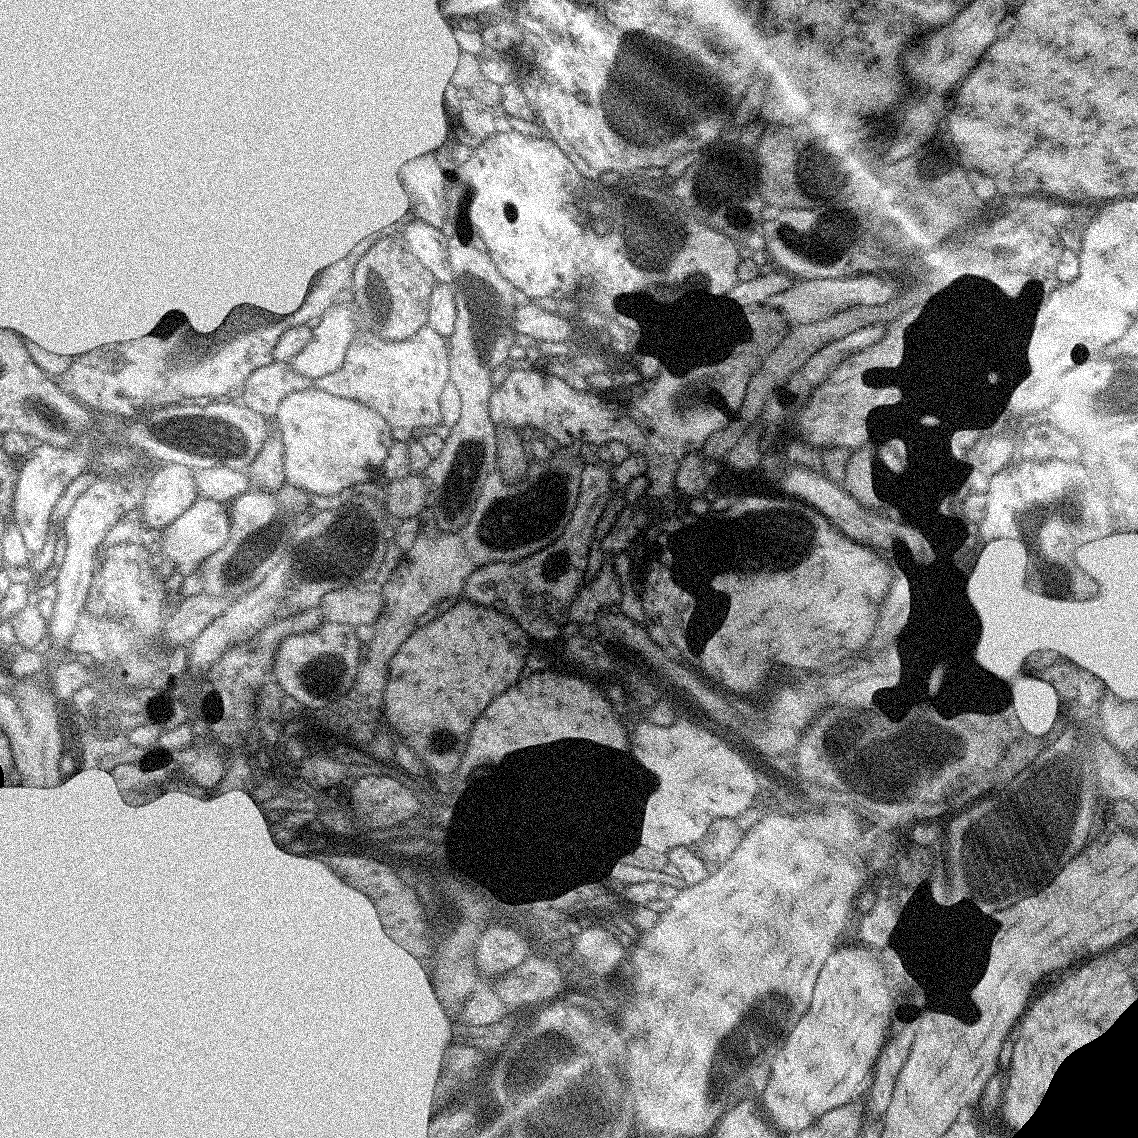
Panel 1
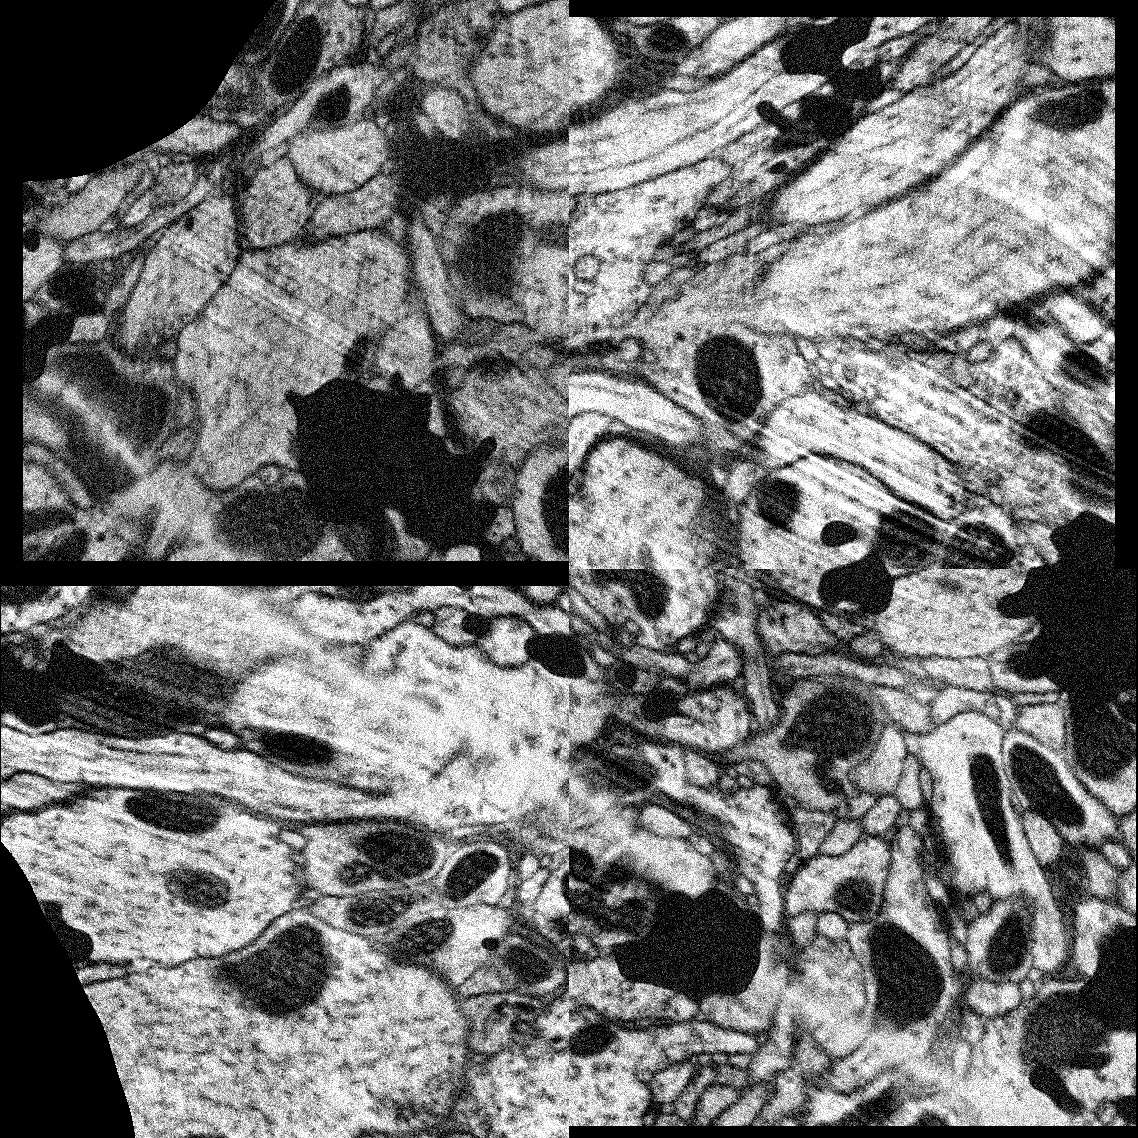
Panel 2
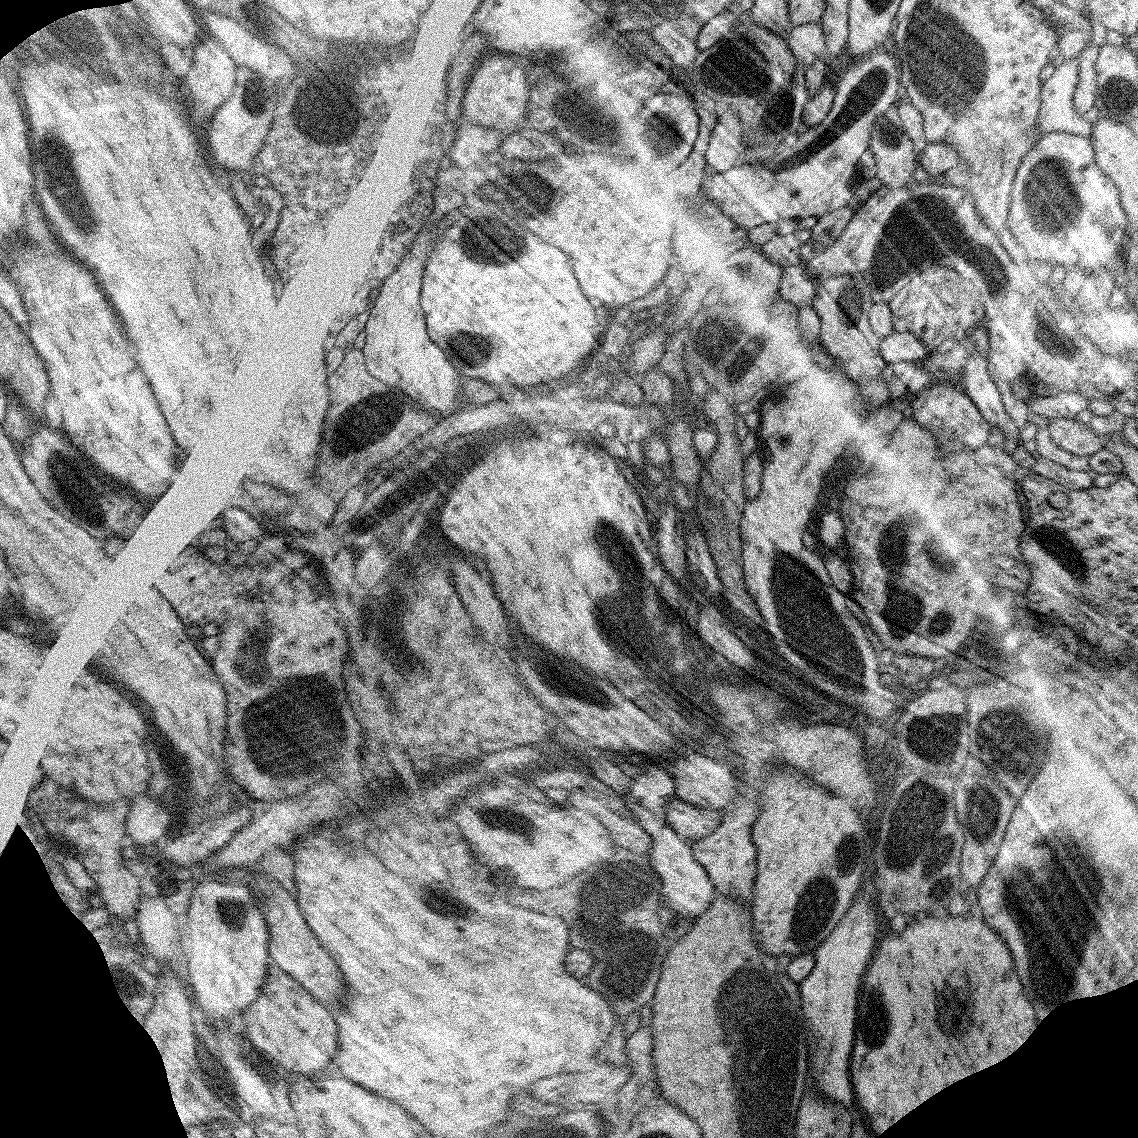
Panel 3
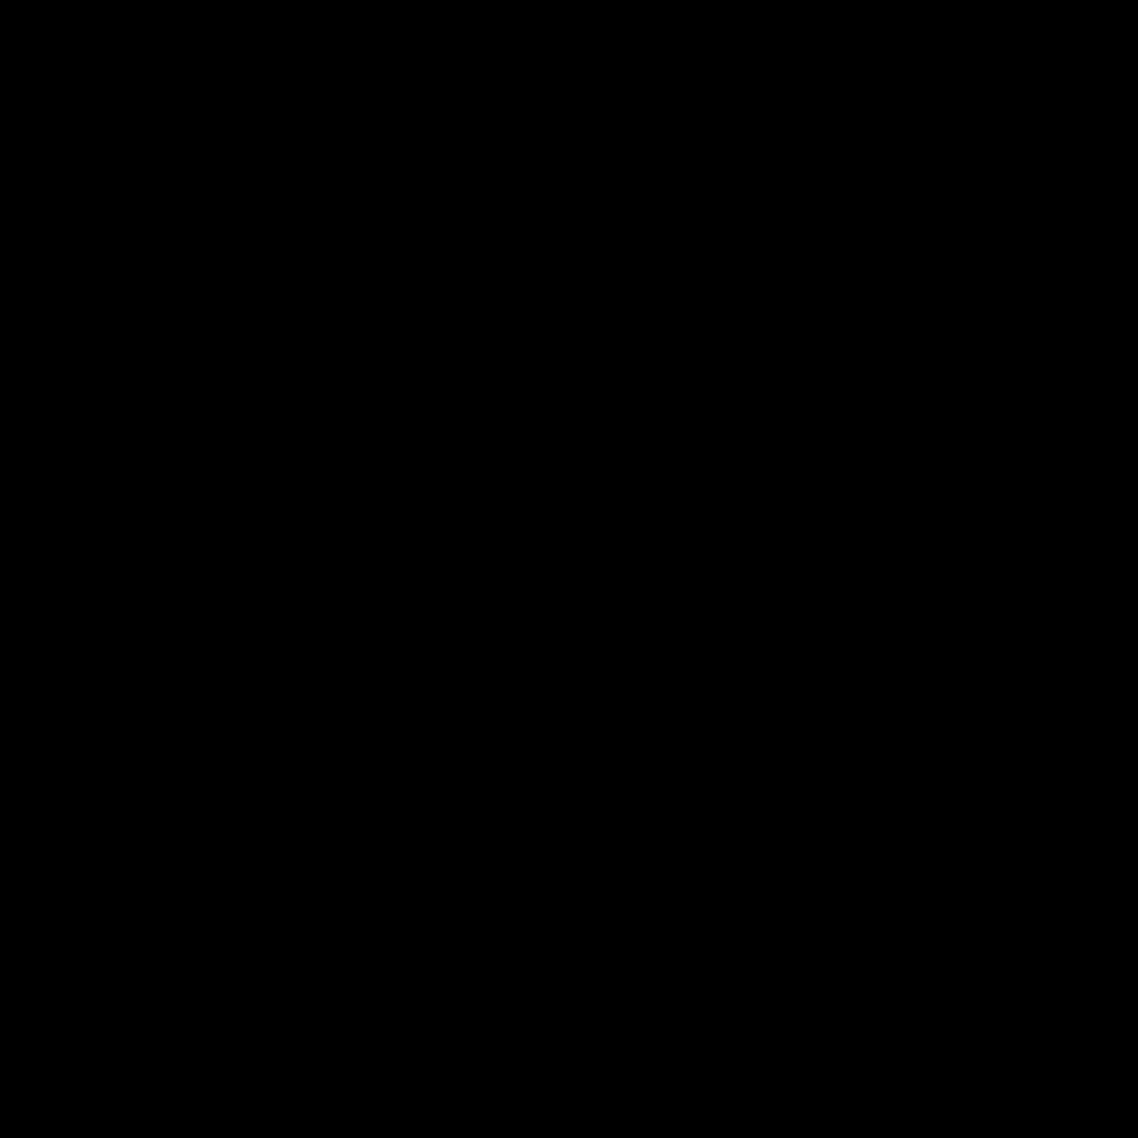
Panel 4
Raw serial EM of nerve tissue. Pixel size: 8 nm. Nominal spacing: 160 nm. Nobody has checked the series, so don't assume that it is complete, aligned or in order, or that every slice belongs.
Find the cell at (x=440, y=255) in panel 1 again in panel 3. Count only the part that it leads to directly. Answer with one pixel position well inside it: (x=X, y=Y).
(x=903, y=347)

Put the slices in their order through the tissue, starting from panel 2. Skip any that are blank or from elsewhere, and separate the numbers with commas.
2, 3, 1

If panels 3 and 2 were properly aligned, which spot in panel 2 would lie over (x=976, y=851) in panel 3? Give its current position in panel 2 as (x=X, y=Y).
(x=330, y=910)

